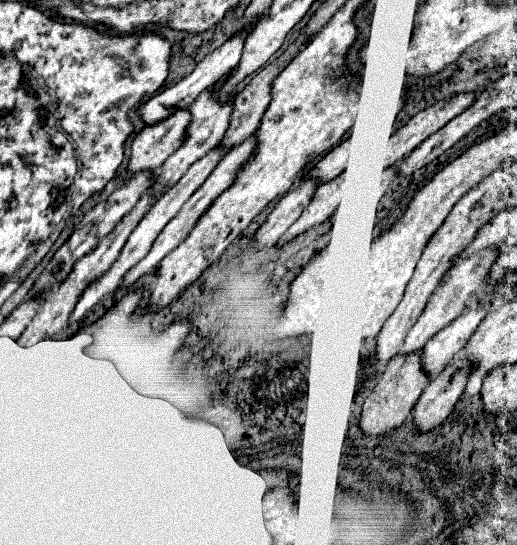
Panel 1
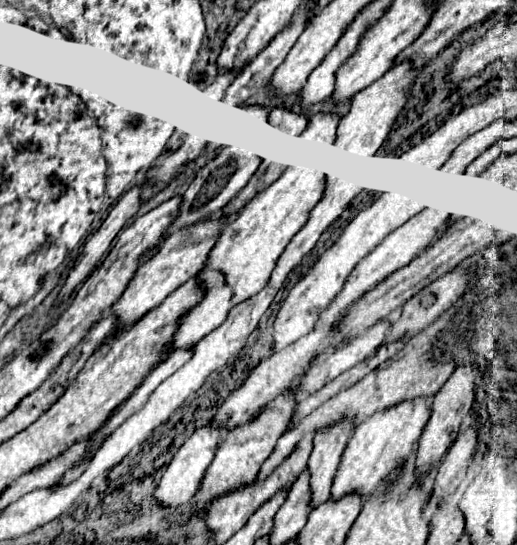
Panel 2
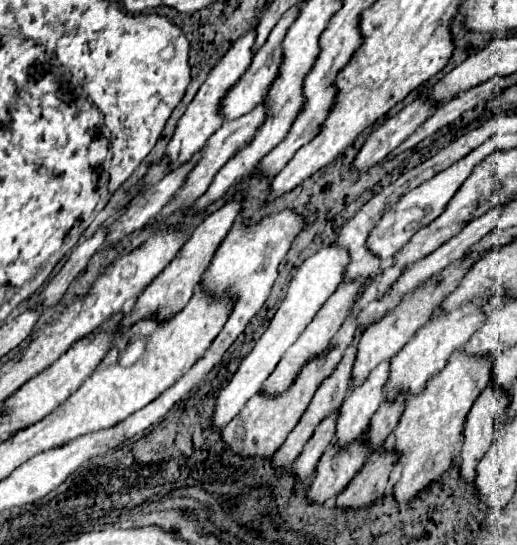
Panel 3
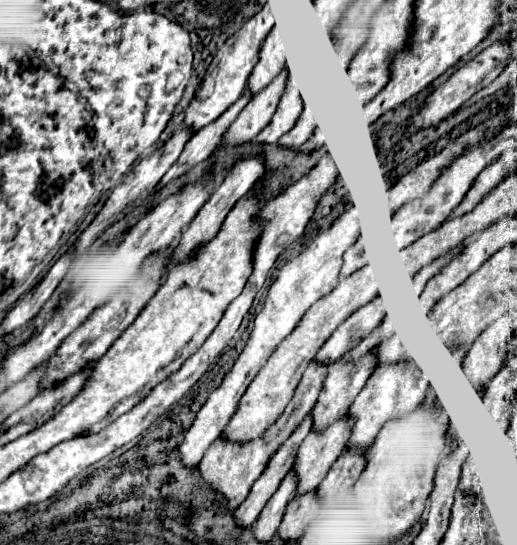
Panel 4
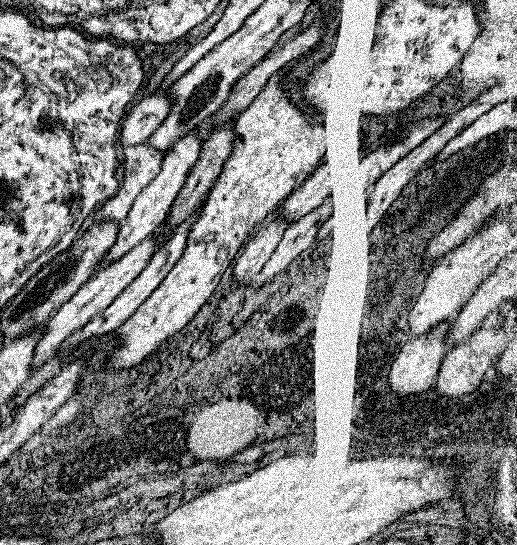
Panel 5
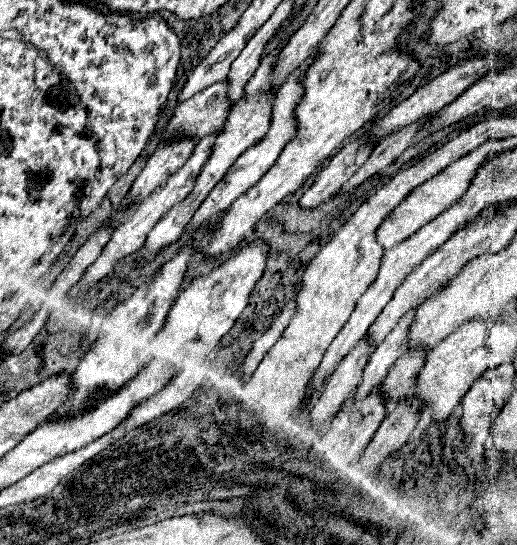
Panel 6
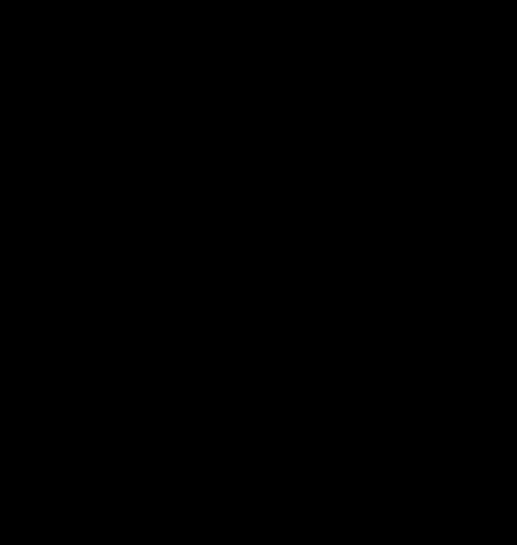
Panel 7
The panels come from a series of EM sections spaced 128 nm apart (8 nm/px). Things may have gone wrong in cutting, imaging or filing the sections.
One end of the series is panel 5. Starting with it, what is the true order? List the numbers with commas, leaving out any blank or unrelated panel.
5, 1, 6, 3, 4, 2

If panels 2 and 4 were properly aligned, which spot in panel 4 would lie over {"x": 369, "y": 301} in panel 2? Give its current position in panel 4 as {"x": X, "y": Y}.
{"x": 357, "y": 291}

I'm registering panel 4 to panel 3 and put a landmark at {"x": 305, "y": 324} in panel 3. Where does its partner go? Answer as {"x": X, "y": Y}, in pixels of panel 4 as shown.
{"x": 287, "y": 332}

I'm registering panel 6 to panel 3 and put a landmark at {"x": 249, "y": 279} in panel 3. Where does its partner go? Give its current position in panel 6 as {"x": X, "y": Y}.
{"x": 243, "y": 276}

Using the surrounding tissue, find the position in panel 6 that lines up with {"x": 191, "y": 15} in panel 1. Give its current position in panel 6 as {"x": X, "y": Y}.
{"x": 193, "y": 13}

